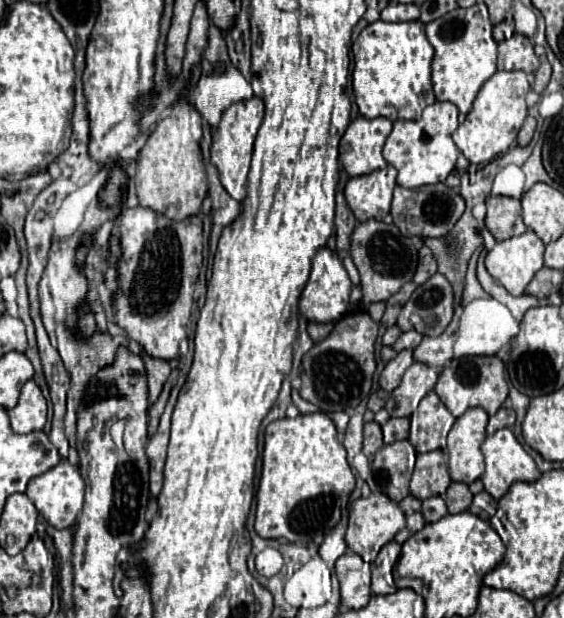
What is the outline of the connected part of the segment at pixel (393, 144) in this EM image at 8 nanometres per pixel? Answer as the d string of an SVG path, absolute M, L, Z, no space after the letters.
M434 102L424 108L420 120L398 120L384 144L384 158L398 170L396 182L404 188L438 184L454 170L460 150L452 142L452 130L458 128L458 108L452 102Z

